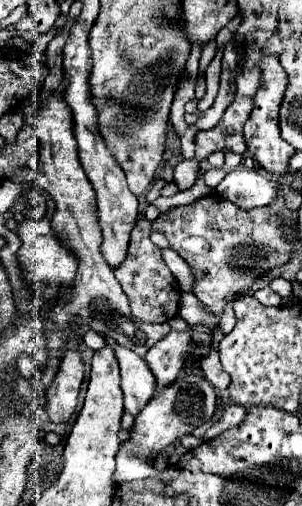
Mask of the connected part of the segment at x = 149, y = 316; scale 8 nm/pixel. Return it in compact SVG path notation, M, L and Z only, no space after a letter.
M141 217L131 231L131 243L129 243L127 257L119 267L115 267L113 273L117 281L121 283L125 295L129 297L133 317L137 317L143 323L165 323L177 317L181 291L179 291L175 275L169 271L169 267L163 261L161 249L151 243L149 235L151 235L151 221Z

